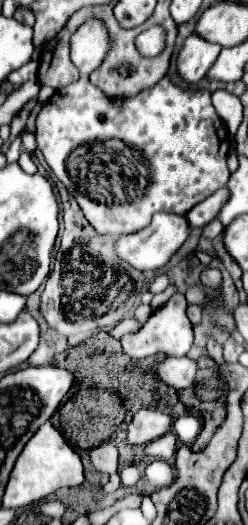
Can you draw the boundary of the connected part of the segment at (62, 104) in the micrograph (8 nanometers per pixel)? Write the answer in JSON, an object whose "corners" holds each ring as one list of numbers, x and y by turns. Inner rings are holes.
{"corners":[[88,77,58,89,36,117,36,143,54,175,74,195,90,225,102,235,128,235,144,229,158,211,186,215,196,203,228,183,226,157,230,137,218,119,208,91,186,91,164,77,154,87,122,103,112,103],[116,141,116,149,110,143]]}

